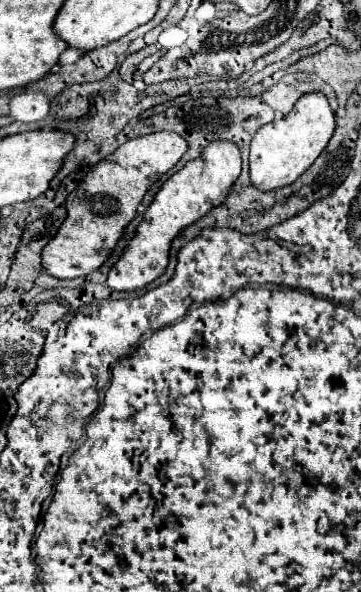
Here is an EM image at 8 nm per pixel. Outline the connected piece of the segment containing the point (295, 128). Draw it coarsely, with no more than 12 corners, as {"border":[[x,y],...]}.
{"border":[[324,93],[258,129],[250,179],[294,183],[326,149],[334,111]]}

